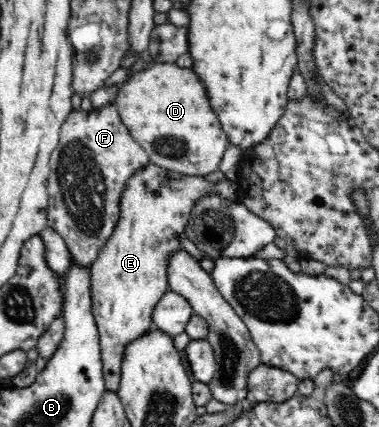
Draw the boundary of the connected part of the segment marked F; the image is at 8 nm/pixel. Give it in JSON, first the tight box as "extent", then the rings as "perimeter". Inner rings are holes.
{"extent":[47,103,151,266],"perimeter":[[[114,103],[89,112],[72,110],[61,126],[59,145],[50,159],[47,225],[59,232],[79,266],[92,266],[97,259],[121,217],[121,197],[129,179],[151,163],[131,137]]]}

